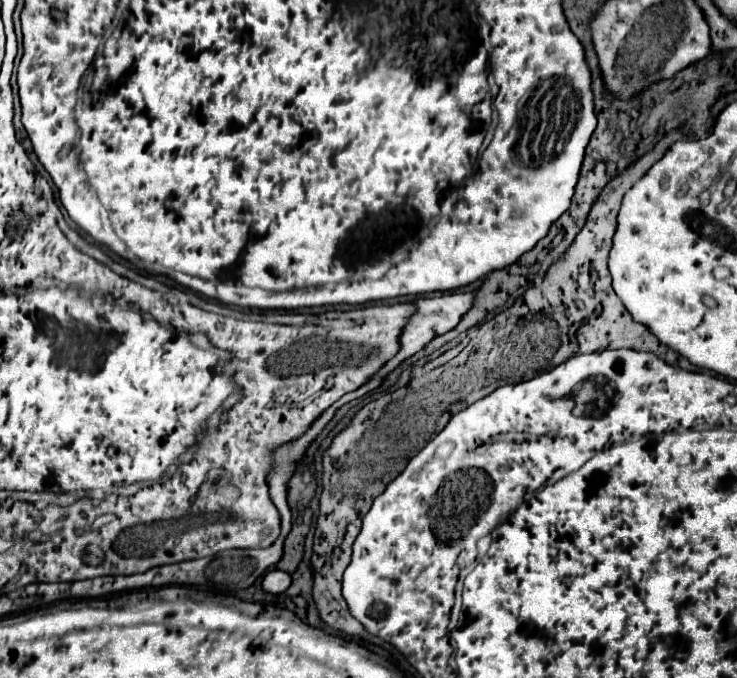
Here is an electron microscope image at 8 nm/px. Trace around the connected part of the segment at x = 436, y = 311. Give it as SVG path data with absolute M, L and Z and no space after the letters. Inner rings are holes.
M468 292L468 294L442 294L442 296L416 298L416 300L412 300L414 312L408 316L408 322L406 322L402 334L398 336L400 350L398 350L398 354L396 354L392 360L388 360L382 368L396 368L402 360L406 360L406 358L412 356L414 352L418 352L418 350L420 350L426 342L430 342L434 336L452 330L452 328L460 322L462 314L466 314L468 308L472 306L472 298L474 298L474 294Z

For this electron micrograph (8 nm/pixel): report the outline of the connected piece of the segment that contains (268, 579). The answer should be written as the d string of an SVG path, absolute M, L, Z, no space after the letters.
M270 570L262 578L262 590L268 594L282 594L290 586L290 574L282 570Z

